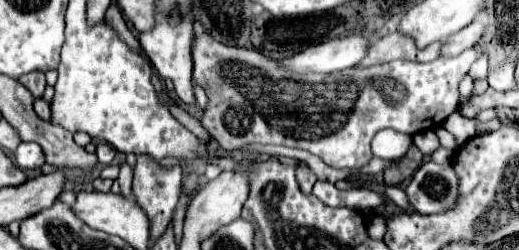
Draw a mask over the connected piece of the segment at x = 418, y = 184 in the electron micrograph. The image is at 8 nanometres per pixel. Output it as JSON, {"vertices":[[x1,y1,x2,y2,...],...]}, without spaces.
{"vertices":[[423,163,405,187,405,195,409,199,409,207,423,215,445,211,455,205,457,175,453,173,451,163]]}

